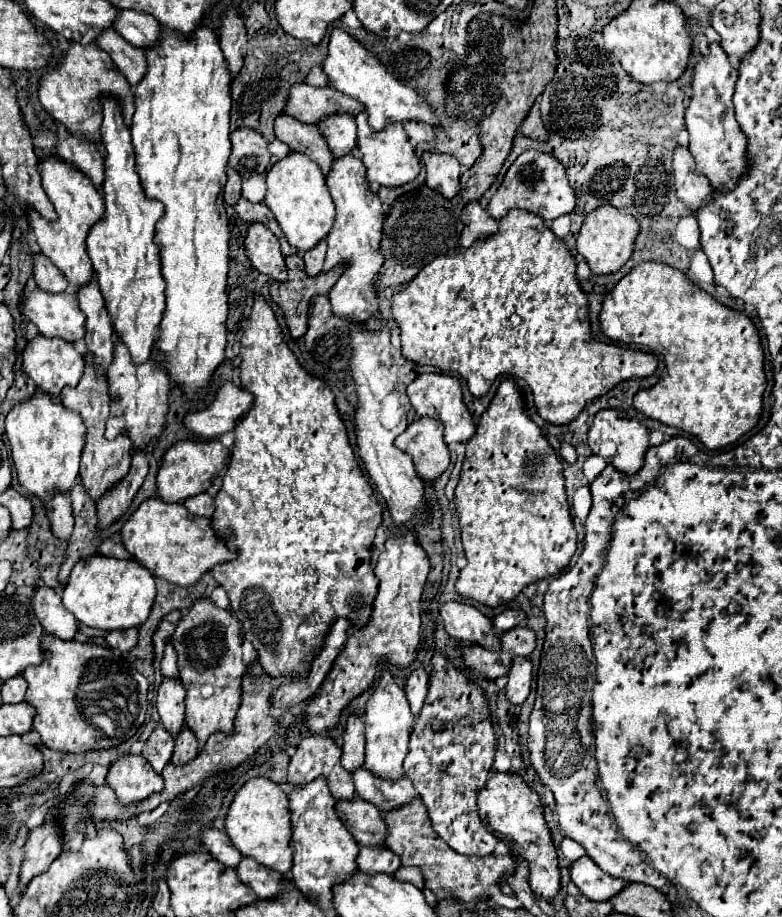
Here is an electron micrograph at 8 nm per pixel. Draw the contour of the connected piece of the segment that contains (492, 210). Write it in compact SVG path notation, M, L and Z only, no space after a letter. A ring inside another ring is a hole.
M530 148L530 150L524 150L514 160L514 164L508 168L498 192L492 196L486 210L492 218L500 220L510 208L522 208L522 210L540 214L546 222L552 222L554 218L558 218L562 214L570 214L574 210L574 206L576 206L576 198L568 184L568 176L566 176L562 162L556 160L556 156L552 156L548 152Z

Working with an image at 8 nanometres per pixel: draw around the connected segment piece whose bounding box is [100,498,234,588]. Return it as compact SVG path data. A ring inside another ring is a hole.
M160 498L144 500L122 524L120 536L122 540L118 536L106 538L100 544L100 554L114 558L134 556L140 564L148 566L148 570L152 570L154 576L164 578L182 588L196 584L200 576L208 572L212 566L234 558L234 554L226 548L226 544L216 538L214 528L210 526L210 518L192 516L182 504L166 504Z

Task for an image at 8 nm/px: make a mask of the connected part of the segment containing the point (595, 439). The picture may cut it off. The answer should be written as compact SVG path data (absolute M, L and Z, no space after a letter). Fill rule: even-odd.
M600 410L594 420L592 426L588 430L588 446L592 448L592 452L603 457L606 461L610 458L610 464L614 468L618 468L624 474L636 474L644 462L644 452L648 450L650 442L648 442L648 430L646 426L642 426L638 420L628 418L624 412L620 410Z

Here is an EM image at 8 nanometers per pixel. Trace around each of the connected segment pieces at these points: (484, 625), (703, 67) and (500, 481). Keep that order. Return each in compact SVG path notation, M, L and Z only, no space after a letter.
M446 602L440 608L440 616L444 622L444 630L456 638L466 642L476 642L486 648L500 648L500 640L494 636L492 620L486 618L480 610L466 602Z
M708 44L708 54L702 54L694 66L692 98L684 114L686 130L690 132L690 146L696 168L710 178L714 188L732 190L736 180L746 172L746 138L734 118L732 94L738 72L730 66L720 44Z
M512 378L500 382L488 410L480 416L474 436L466 442L466 458L456 486L454 504L468 560L456 580L456 592L486 606L496 608L506 604L528 584L558 574L570 564L570 558L576 552L578 540L566 500L562 462L542 430L526 416L524 402Z

